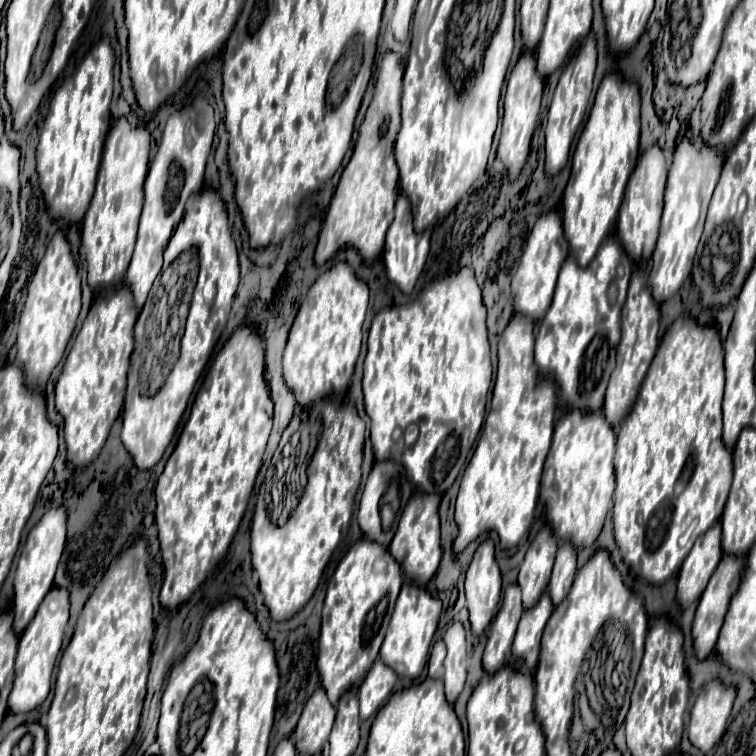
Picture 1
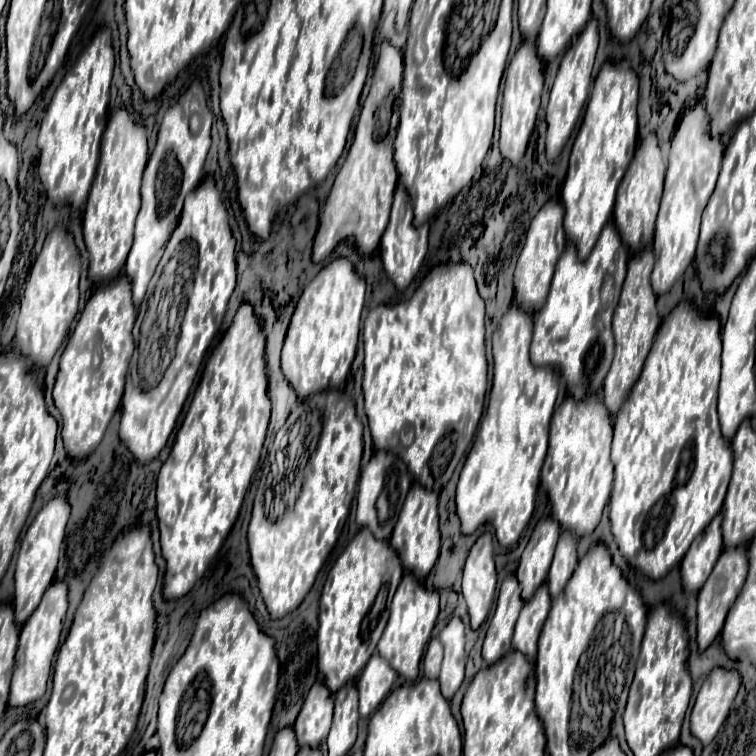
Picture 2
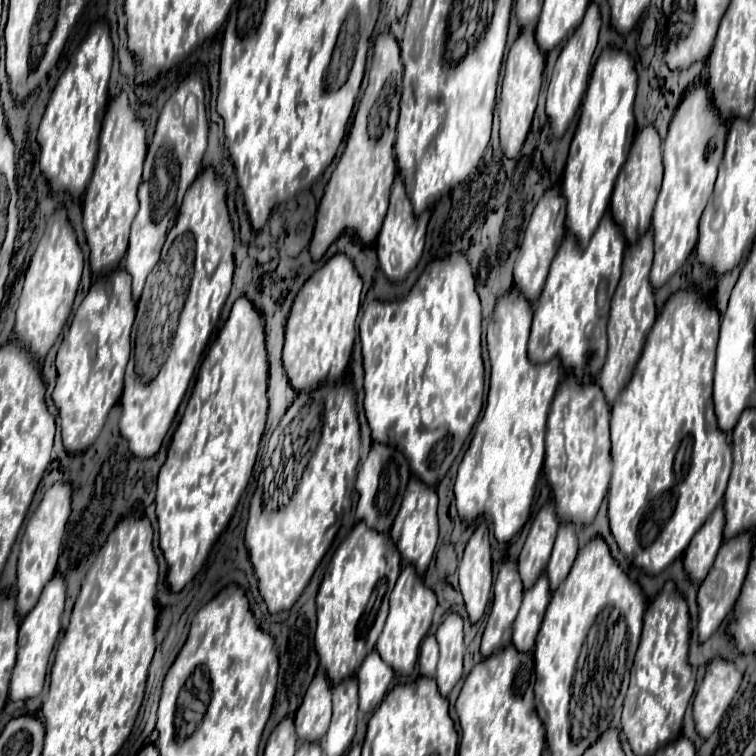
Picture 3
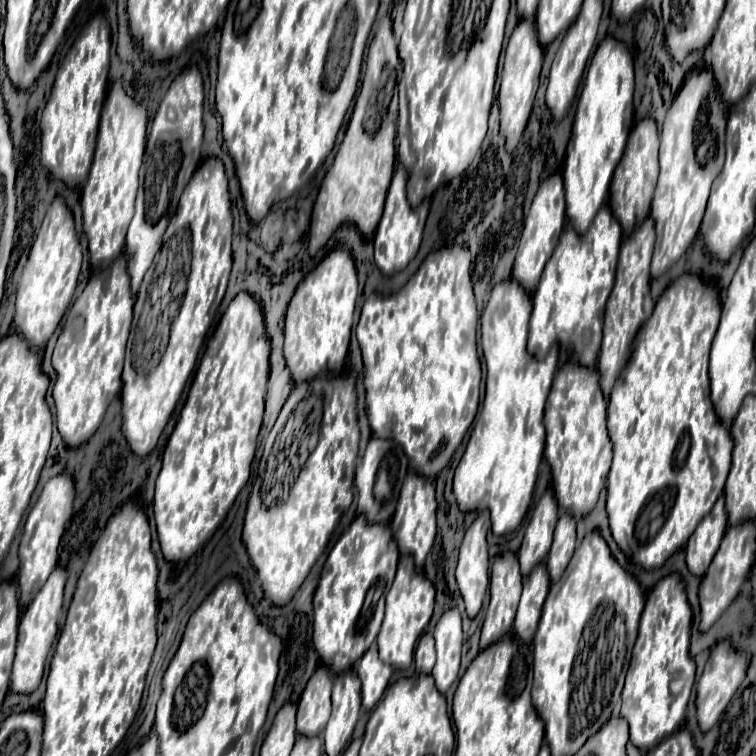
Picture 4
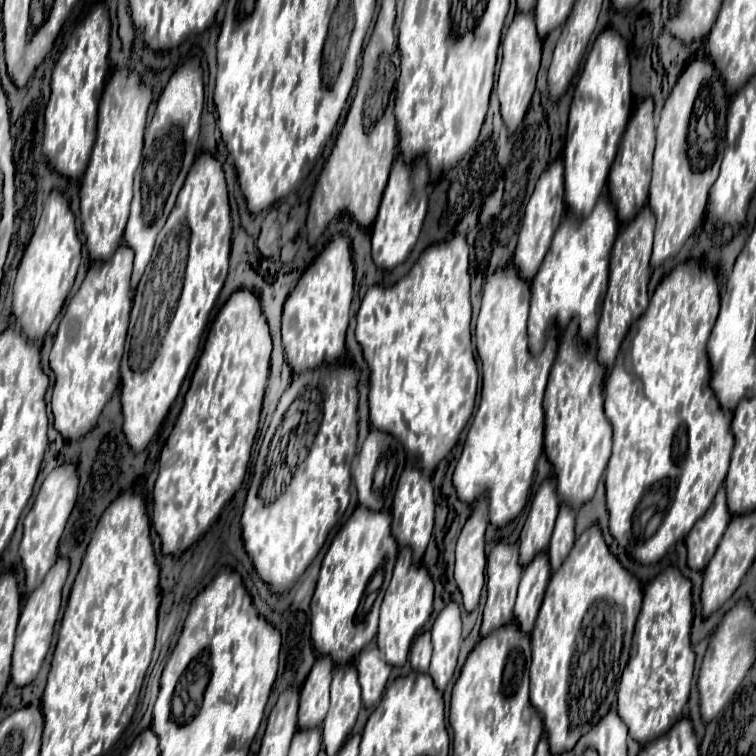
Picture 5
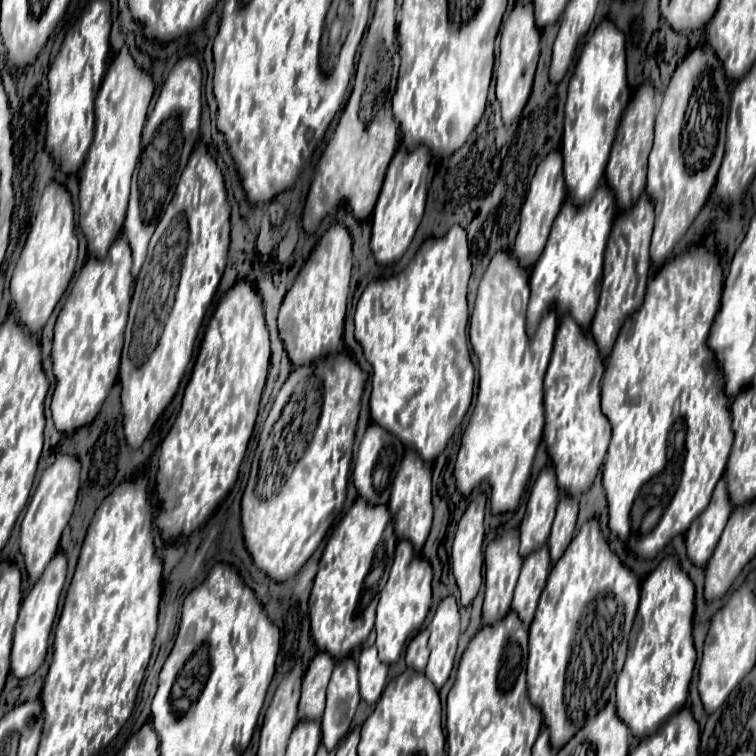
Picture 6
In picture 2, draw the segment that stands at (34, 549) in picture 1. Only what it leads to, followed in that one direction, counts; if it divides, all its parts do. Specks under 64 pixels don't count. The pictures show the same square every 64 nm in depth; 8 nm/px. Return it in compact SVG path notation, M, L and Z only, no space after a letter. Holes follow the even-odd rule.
M56 492L42 506L42 510L36 514L36 518L32 520L32 524L28 526L28 530L22 538L20 554L18 554L18 562L16 562L16 594L14 594L14 612L16 612L18 624L24 624L28 620L28 616L40 604L44 590L54 580L54 572L56 572L62 542L64 542L64 530L66 530L68 516L70 516L70 504L64 496L60 496Z

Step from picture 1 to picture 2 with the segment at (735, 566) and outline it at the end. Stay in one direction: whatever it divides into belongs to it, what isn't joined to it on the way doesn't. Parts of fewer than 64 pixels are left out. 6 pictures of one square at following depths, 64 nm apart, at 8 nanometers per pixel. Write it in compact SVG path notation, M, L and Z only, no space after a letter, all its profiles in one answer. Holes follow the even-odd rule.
M742 544L742 548L724 548L712 574L708 576L706 584L698 592L698 648L700 648L700 652L706 646L710 646L710 642L718 636L718 632L724 626L730 606L734 604L734 600L738 598L738 592L742 590L742 584L744 584L746 572L748 572L748 554L746 552L748 550L744 544Z

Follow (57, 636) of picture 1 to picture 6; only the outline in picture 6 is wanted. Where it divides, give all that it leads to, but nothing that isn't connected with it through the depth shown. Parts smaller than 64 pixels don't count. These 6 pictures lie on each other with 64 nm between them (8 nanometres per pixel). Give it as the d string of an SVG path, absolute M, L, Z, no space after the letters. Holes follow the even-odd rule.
M58 552L54 560L50 560L50 564L46 566L46 572L40 576L38 584L34 584L34 588L30 590L30 594L24 598L20 606L10 654L10 670L18 678L32 676L44 662L44 656L48 650L48 636L50 636L52 622L58 610L58 598L64 586L64 578L66 578L66 556Z

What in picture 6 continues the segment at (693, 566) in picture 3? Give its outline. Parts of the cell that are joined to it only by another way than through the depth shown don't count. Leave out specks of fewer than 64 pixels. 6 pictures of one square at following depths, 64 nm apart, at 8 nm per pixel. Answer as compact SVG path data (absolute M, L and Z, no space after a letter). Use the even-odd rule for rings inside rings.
M720 478L708 508L690 524L686 532L686 550L688 558L696 566L704 566L708 558L712 556L720 534L728 522L728 516L732 512L730 496L726 496L726 478Z

